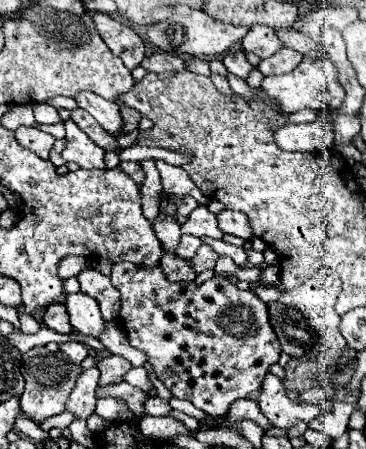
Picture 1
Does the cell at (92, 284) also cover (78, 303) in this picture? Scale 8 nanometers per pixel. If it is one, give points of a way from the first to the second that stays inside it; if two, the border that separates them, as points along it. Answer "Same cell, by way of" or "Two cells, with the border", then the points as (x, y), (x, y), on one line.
Two cells, with the border (81, 291), (96, 300), (100, 305), (102, 316), (106, 322)

